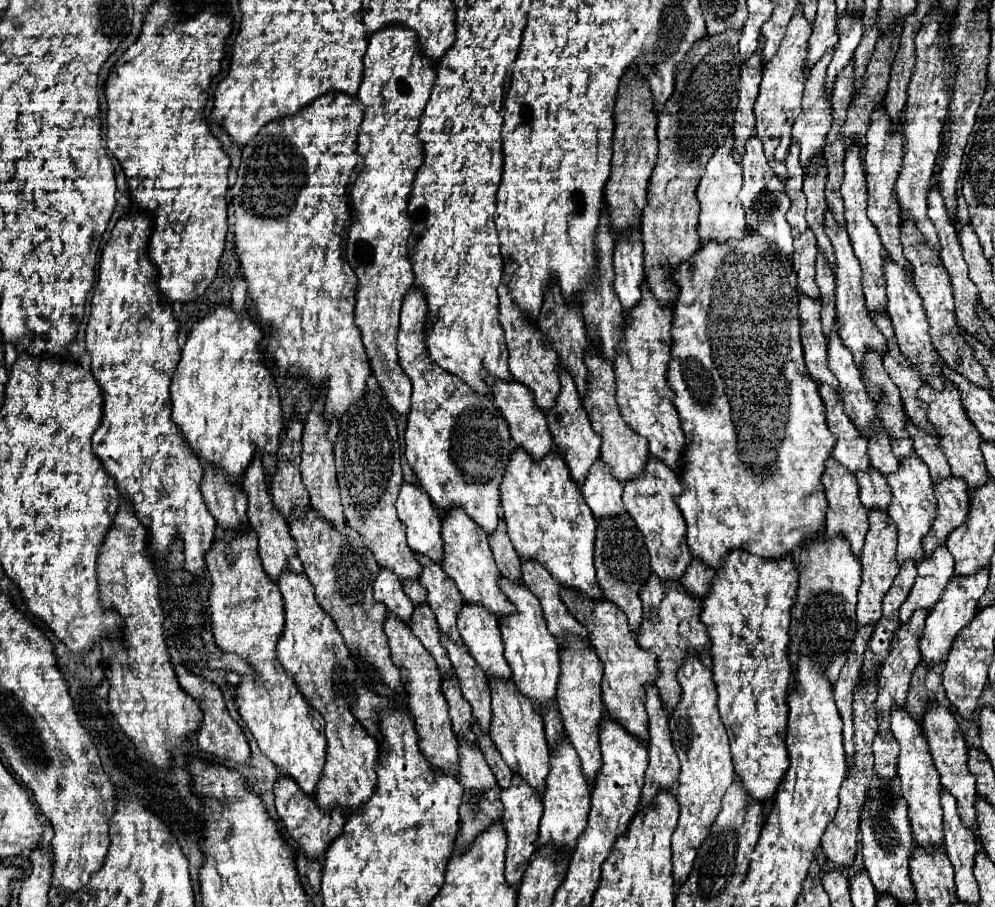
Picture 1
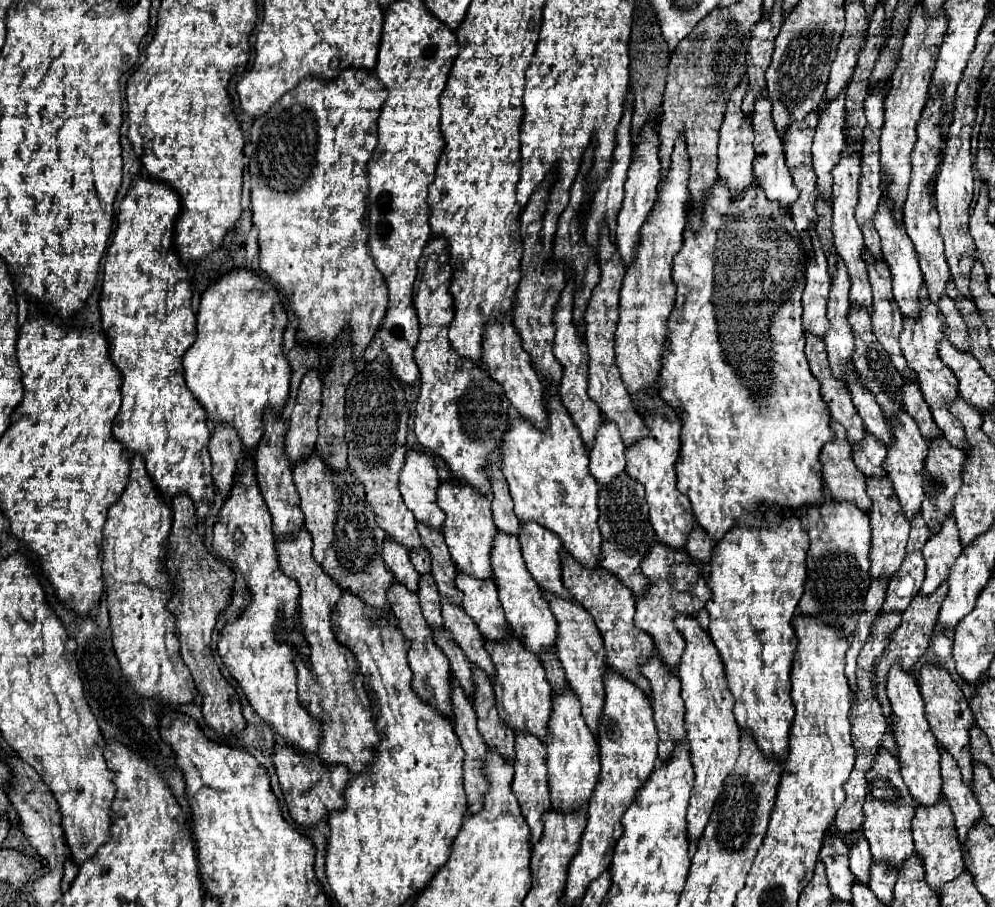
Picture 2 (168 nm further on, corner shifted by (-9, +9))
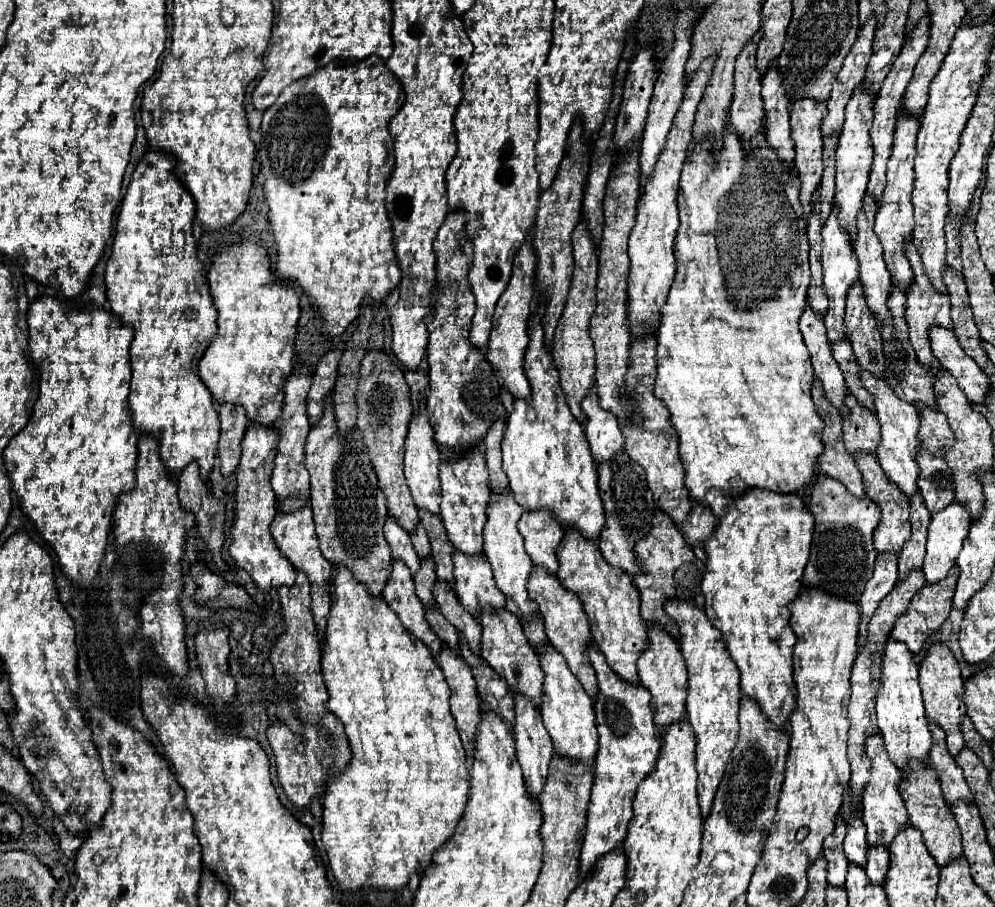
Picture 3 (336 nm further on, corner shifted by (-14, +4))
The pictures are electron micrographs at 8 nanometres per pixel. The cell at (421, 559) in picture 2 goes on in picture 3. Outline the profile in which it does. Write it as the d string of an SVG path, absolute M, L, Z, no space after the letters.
M419 524L417 530L411 534L411 540L413 540L413 548L415 552L419 554L419 558L429 558L431 556L431 544L429 544L429 538L427 538L427 532L423 530L423 526Z

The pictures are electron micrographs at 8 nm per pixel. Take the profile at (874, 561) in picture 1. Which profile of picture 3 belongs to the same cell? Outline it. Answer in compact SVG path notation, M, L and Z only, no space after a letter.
M857 454L855 456L855 462L857 462L857 468L861 470L863 474L863 484L865 484L865 492L867 496L877 502L879 510L881 510L881 522L879 526L875 528L875 552L877 556L883 556L883 554L897 554L903 550L905 542L911 538L911 524L909 524L909 500L907 496L895 486L895 482L891 482L885 472L881 470L879 462L875 456L871 454Z

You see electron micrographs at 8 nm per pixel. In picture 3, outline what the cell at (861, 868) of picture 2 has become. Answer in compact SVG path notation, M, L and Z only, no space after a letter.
M853 816L847 826L847 838L845 838L845 856L849 862L865 868L867 866L867 840L865 840L865 826L859 816Z

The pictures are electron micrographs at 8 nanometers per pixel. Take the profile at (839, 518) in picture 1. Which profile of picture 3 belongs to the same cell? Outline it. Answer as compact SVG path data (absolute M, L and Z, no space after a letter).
M813 382L813 400L815 400L815 408L819 416L825 420L825 430L823 430L825 450L817 460L821 470L829 478L843 482L853 496L865 498L861 472L857 470L853 456L843 446L843 418L839 410L835 410L835 406L831 406L827 398L823 398L819 382Z

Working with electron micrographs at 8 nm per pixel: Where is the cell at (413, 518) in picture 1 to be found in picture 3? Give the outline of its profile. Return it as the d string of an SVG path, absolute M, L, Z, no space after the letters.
M419 412L413 416L409 434L405 440L405 478L407 486L411 490L413 502L419 510L427 510L431 514L439 514L439 502L441 502L441 488L439 488L439 450L433 442L433 432L427 422L427 412Z

